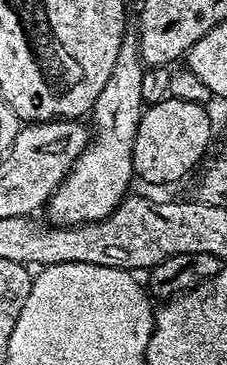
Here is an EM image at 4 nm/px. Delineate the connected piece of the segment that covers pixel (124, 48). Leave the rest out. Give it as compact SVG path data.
M133 32L126 33L111 77L107 80L107 84L103 84L103 92L99 92L93 105L92 138L85 151L81 153L79 173L76 177L70 176L62 182L61 194L55 193L49 197L48 221L52 225L81 226L85 222L103 220L111 216L130 193L129 181L134 181L135 178L133 145L141 123L141 115L147 109L147 104L143 100L143 80L146 69L145 61L141 59L138 35Z

